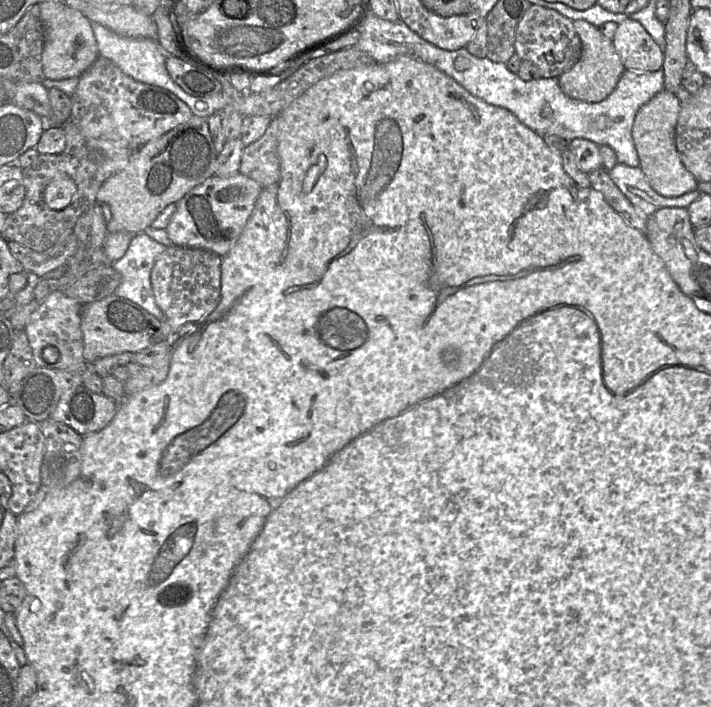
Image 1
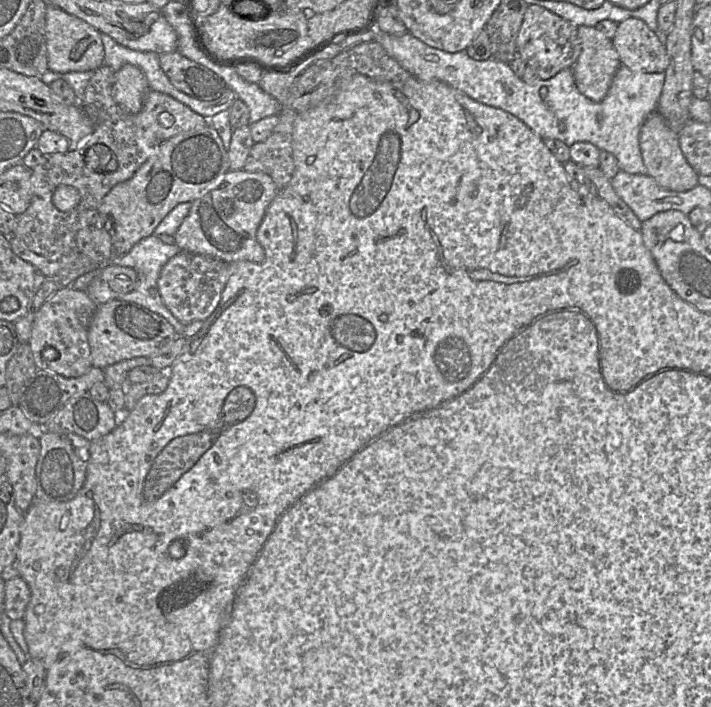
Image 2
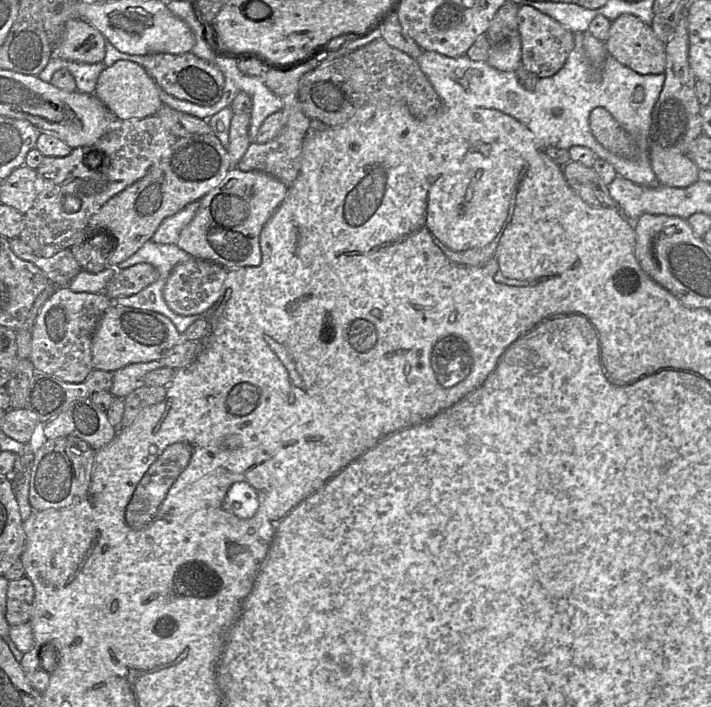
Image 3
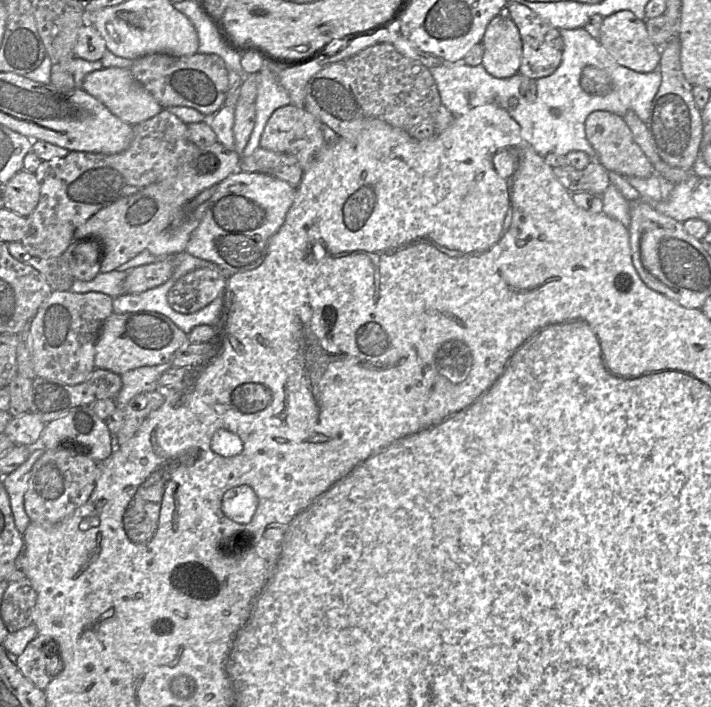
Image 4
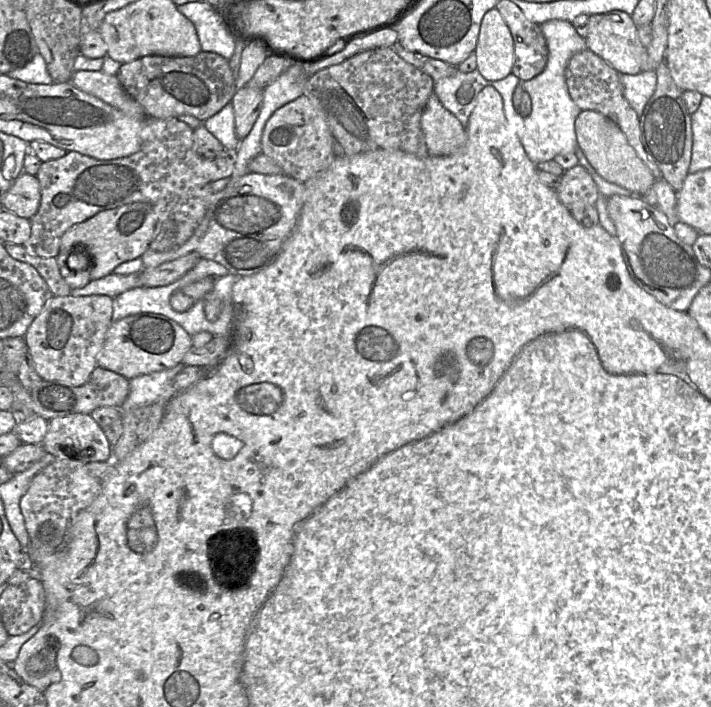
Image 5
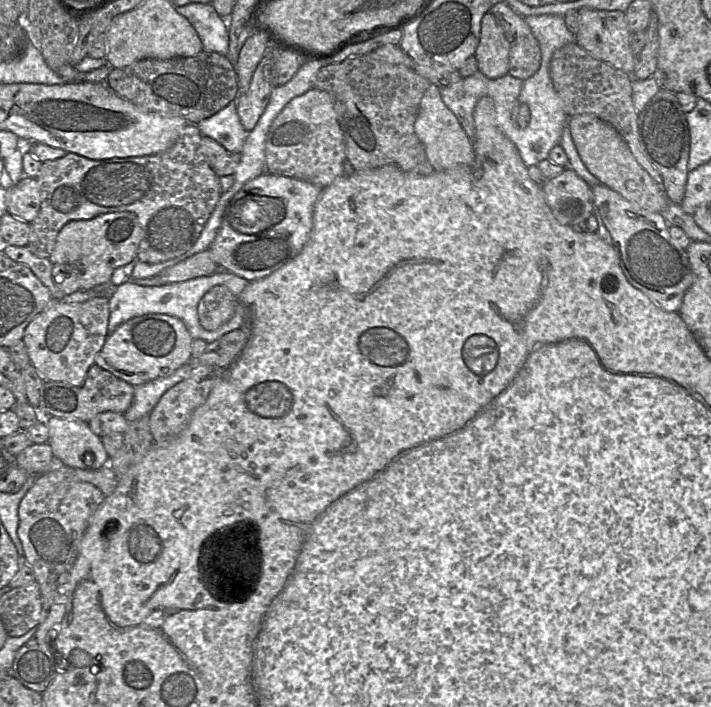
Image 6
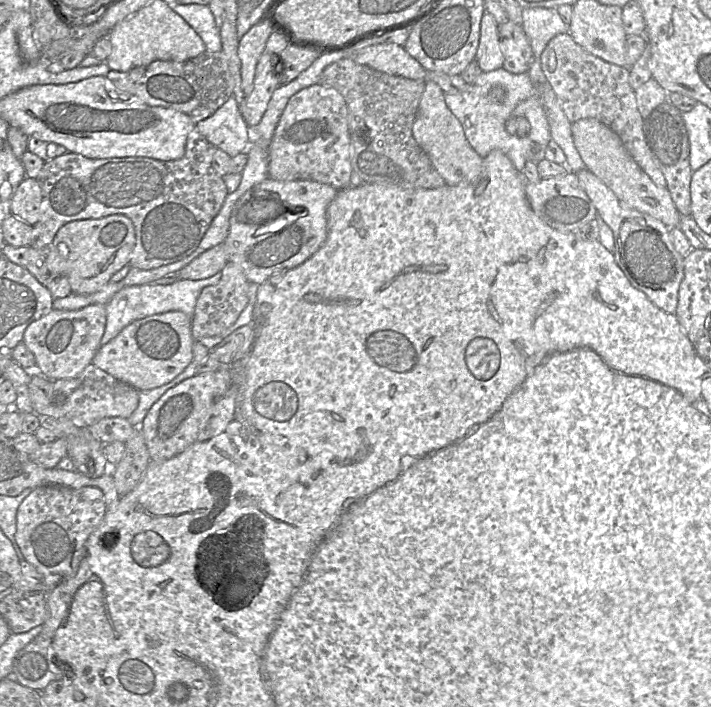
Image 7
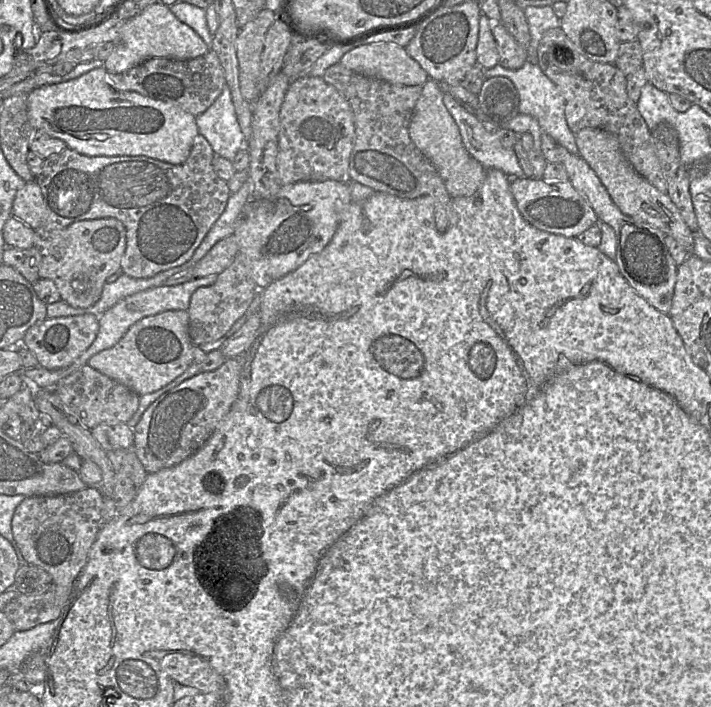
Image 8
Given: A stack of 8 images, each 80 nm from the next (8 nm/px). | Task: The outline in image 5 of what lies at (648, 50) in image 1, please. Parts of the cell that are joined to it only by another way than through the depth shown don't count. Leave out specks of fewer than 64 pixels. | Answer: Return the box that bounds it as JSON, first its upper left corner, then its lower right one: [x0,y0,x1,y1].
[585,11,646,75]

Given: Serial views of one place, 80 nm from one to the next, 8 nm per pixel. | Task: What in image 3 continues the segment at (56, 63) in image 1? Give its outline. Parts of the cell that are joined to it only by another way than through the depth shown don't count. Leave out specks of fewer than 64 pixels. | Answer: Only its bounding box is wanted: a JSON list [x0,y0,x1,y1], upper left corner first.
[51,19,105,64]

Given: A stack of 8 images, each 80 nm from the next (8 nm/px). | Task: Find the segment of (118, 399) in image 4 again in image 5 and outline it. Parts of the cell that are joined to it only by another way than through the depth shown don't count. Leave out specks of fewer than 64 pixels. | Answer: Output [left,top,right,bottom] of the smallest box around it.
[121,362,183,410]

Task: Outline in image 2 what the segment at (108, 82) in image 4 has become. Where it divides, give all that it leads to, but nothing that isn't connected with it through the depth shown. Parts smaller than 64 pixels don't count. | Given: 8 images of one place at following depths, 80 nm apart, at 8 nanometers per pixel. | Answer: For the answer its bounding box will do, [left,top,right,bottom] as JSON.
[113,64,150,114]

